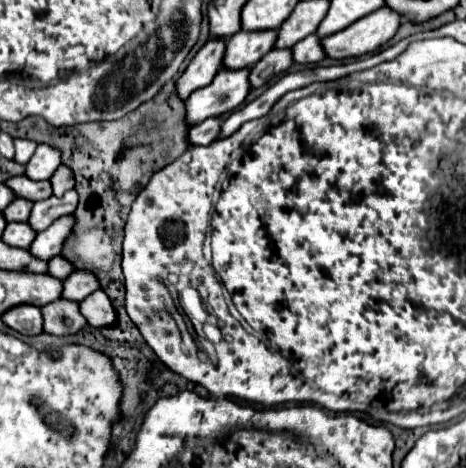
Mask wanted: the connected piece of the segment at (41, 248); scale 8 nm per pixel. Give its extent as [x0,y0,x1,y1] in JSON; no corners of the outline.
[28,216,74,262]

